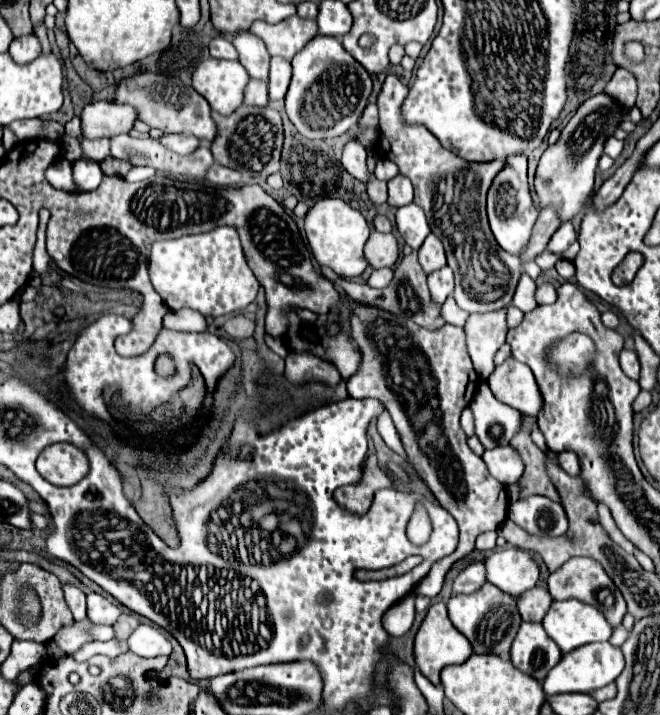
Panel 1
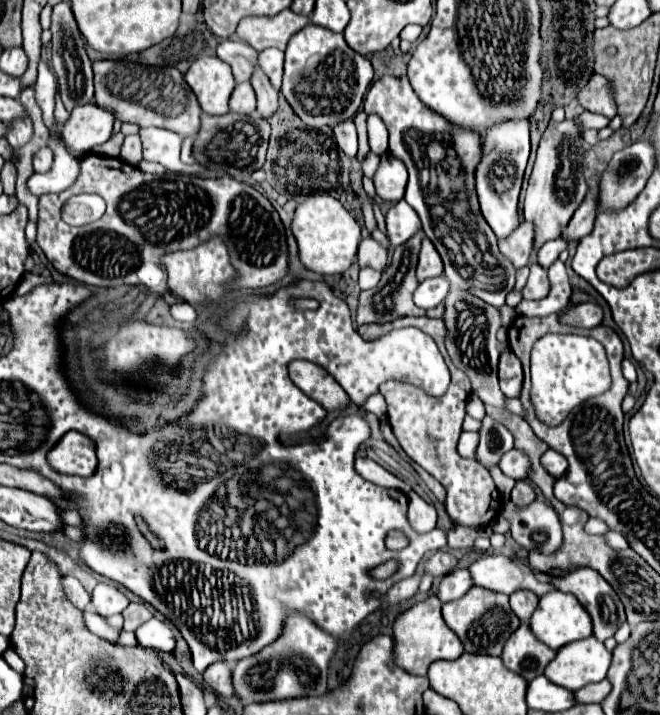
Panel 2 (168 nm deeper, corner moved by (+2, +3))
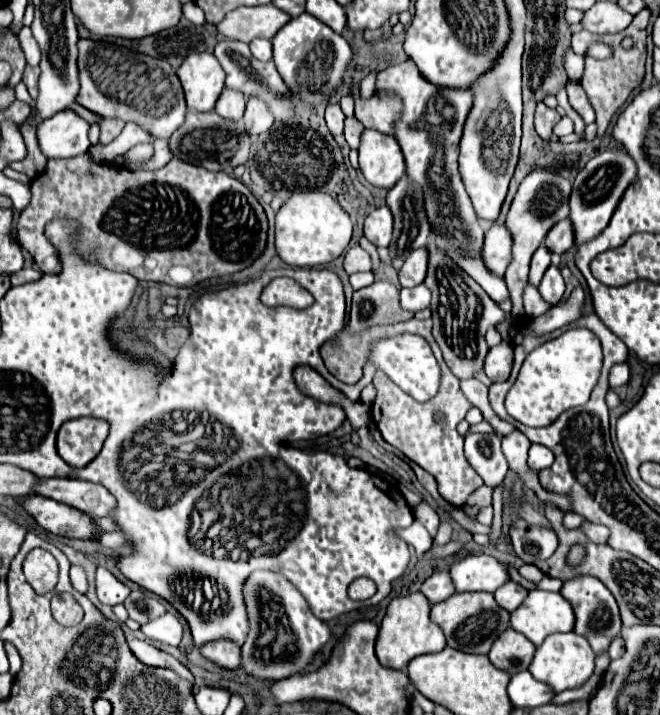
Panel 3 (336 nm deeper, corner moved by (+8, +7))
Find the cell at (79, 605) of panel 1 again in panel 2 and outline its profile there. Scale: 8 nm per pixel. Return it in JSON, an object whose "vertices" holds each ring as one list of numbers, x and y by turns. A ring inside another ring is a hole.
{"vertices":[[64,577,62,581,64,585,64,591,66,591,66,597,78,607,78,609,86,609,88,603,90,603,90,595,86,593,86,589,82,587,82,583,76,579,76,577]]}

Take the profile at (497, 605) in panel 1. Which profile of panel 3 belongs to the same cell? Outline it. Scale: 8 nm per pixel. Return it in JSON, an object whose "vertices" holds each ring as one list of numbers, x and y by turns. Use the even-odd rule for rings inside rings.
{"vertices":[[454,593,446,601,432,605,430,619,442,627,448,647,466,653,488,653,496,637,510,627,510,613,496,603,492,593]]}

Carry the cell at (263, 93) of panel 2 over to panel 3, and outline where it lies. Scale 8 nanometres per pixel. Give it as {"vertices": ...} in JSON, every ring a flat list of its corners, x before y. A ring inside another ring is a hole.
{"vertices":[[252,95,248,99,248,105,246,105,244,123,248,125,248,133,252,133,254,137,268,131,272,127,272,123,274,123,274,115,272,115,270,107,266,105,266,101]]}

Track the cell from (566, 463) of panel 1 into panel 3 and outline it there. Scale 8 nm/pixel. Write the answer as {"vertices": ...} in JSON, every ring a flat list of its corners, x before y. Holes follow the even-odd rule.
{"vertices":[[536,443,530,447,530,453,528,453,528,465,532,465,532,469,542,471,542,469,550,467,552,463,554,463,554,453,552,453,548,447,536,445]]}

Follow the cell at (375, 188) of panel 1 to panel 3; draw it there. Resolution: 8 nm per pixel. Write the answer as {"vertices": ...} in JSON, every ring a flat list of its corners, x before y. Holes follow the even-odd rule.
{"vertices":[[346,119,346,127,344,127,344,137,346,143,350,145,350,149,358,149,360,147,360,135,364,131,364,125,360,125,358,119]]}

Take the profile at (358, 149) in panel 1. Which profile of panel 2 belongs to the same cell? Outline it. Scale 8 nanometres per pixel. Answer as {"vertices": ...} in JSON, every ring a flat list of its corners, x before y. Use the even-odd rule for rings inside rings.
{"vertices":[[342,121,342,125,334,125,334,135,338,147,352,159,358,153,358,139,356,139,356,127,354,121]]}

